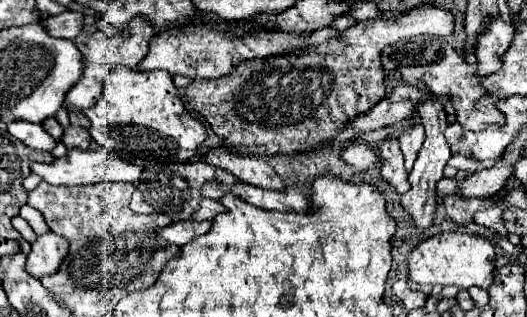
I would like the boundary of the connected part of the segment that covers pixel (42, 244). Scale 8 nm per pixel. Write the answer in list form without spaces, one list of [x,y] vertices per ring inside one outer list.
[[[48,230],[46,234],[36,236],[36,240],[32,242],[32,250],[26,258],[26,270],[34,278],[54,274],[66,254],[68,240],[64,240],[64,236],[56,234],[54,230]]]

